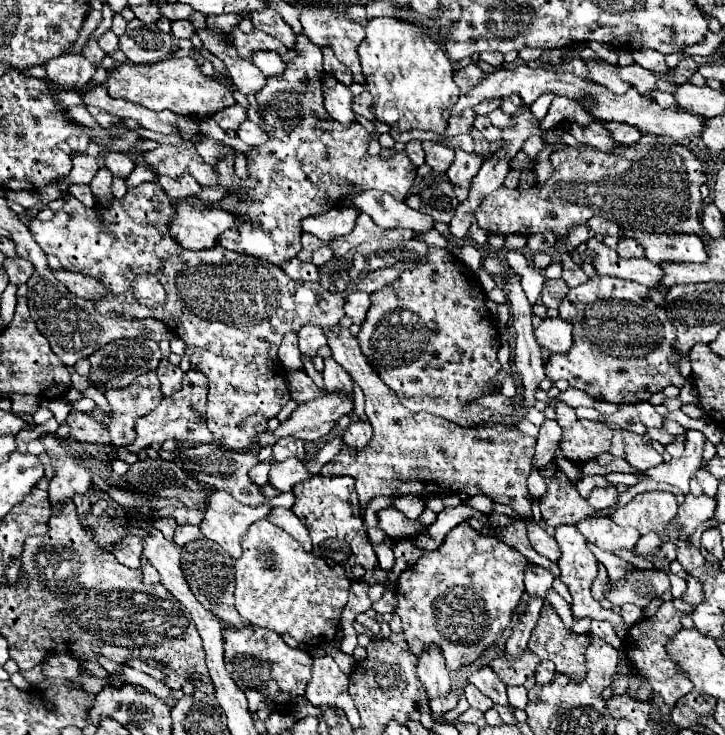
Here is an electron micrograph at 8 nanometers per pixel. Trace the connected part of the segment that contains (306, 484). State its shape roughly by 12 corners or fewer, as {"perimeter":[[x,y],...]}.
{"perimeter":[[354,478],[294,486],[294,514],[330,566],[366,568],[366,584],[396,586],[378,568]]}

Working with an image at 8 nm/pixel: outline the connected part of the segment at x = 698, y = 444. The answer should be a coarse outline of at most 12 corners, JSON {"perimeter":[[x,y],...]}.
{"perimeter":[[686,432],[686,450],[674,464],[644,472],[656,482],[690,492],[688,480],[700,468],[706,436]]}

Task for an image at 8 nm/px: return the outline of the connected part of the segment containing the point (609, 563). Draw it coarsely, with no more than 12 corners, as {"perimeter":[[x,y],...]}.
{"perimeter":[[587,545],[605,566],[610,581],[626,574],[626,562],[613,553]]}

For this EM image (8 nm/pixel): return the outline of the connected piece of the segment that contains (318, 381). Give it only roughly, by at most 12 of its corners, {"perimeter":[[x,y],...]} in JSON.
{"perimeter":[[304,356],[304,368],[306,374],[314,380],[322,392],[324,380],[322,374],[314,368],[312,358]]}

